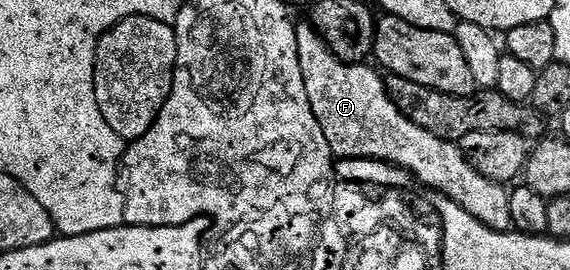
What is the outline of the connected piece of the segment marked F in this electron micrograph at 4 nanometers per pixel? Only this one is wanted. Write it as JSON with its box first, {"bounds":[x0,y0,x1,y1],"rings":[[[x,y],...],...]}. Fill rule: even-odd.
{"bounds":[296,23,514,233],"rings":[[[309,23],[297,26],[296,47],[300,55],[300,71],[304,75],[304,87],[308,91],[308,103],[312,103],[312,111],[320,123],[320,131],[324,131],[324,139],[328,139],[328,147],[335,158],[367,157],[377,161],[390,161],[393,165],[408,170],[417,180],[419,177],[423,186],[437,189],[445,197],[451,197],[455,203],[464,207],[471,218],[480,219],[488,228],[501,233],[509,233],[514,229],[511,190],[503,182],[488,179],[480,171],[476,171],[469,156],[455,142],[432,135],[432,131],[424,127],[416,127],[416,123],[403,115],[388,95],[383,74],[377,68],[369,69],[369,64],[366,63],[344,63],[324,44],[320,34]]]}

